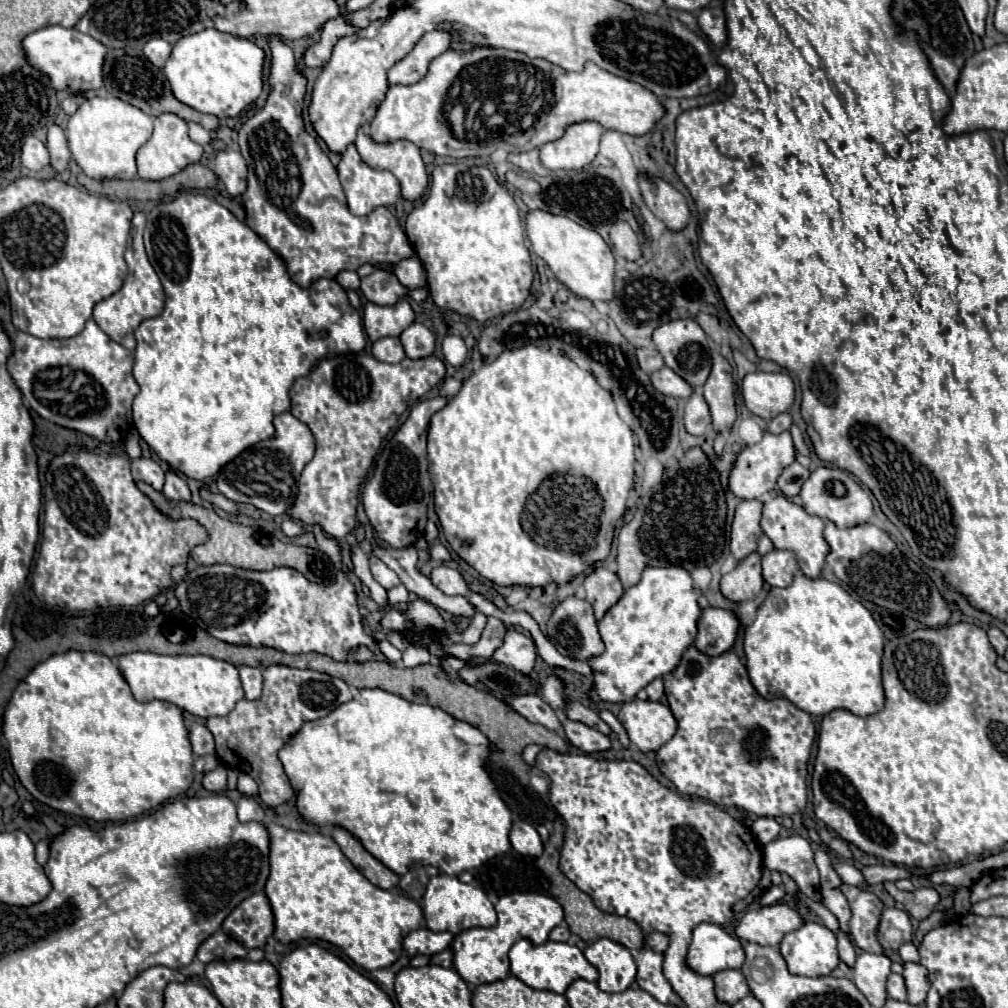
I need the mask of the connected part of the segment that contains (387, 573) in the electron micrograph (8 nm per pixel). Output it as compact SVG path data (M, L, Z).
M370 557L370 569L372 569L372 575L374 579L384 587L384 589L392 589L398 585L398 575L386 567L382 561L378 561L376 557Z

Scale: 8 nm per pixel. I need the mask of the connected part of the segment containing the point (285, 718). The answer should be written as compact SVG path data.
M270 665L264 669L264 691L258 701L242 699L226 717L210 717L206 727L214 735L218 759L224 765L248 773L258 783L260 801L276 807L294 797L294 789L278 759L278 751L302 729L304 723L330 715L352 697L350 687L328 673Z

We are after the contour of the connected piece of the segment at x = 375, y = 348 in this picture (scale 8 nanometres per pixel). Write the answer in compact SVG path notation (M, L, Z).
M382 337L372 343L372 357L384 363L398 363L406 355L404 355L404 349L398 337Z

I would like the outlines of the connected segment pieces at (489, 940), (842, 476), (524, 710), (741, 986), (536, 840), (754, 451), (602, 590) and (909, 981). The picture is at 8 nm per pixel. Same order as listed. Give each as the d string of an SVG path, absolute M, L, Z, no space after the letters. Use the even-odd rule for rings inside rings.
M512 893L504 895L498 901L498 925L490 929L474 927L464 933L460 933L454 939L454 967L460 973L460 977L468 983L482 985L482 983L492 983L498 979L504 979L510 971L510 961L508 961L508 951L510 947L522 939L528 937L534 945L546 943L550 931L560 925L564 919L564 911L560 903L542 893Z
M818 467L818 469L810 475L810 479L806 481L806 485L802 487L800 499L804 501L804 511L806 511L806 513L816 515L816 517L822 517L822 519L828 519L828 521L832 521L834 525L838 525L840 529L868 523L870 517L874 515L872 501L870 501L868 493L856 483L856 479L850 477L850 473L846 473L846 471L838 469L838 467L832 467L832 469L830 469L830 467ZM834 483L842 483L844 489L846 489L846 493L844 493L844 495L836 495Z
M522 695L522 697L512 697L510 707L524 715L530 723L544 725L546 729L558 731L562 727L560 719L556 717L556 711L538 695Z
M726 969L714 975L714 985L716 985L716 997L720 1003L736 1003L742 997L750 993L746 977L738 969Z
M516 821L510 831L510 843L520 855L530 855L538 857L542 855L542 841L538 831L526 823L526 821Z
M766 431L760 443L746 447L738 455L738 461L730 473L730 489L738 499L750 499L750 497L760 499L762 495L770 493L776 487L778 473L782 473L782 469L792 465L794 461L796 461L796 449L790 431L784 431L780 435L772 435L770 431Z
M598 567L586 577L584 589L586 589L586 601L590 601L594 605L594 613L598 617L598 621L604 617L604 613L612 605L618 603L618 599L624 593L618 575L606 567Z
M906 963L904 965L904 979L908 987L908 1001L912 1005L922 1005L926 1001L930 981L928 981L928 971L920 963Z

